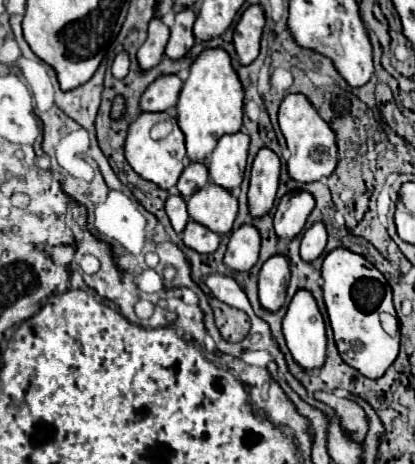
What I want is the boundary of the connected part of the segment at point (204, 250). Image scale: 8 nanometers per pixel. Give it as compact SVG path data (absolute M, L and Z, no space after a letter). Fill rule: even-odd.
M191 220L185 230L183 230L183 242L185 246L201 252L201 254L209 254L215 252L221 244L221 236L217 232L211 232L209 228L203 228L203 224L195 224L195 220Z

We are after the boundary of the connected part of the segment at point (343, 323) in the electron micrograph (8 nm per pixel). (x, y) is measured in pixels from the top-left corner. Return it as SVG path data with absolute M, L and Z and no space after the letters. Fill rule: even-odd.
M335 248L325 256L323 280L323 298L341 358L363 376L381 378L399 354L399 338L389 336L379 320L383 312L395 314L391 286L365 256L359 256L349 248Z

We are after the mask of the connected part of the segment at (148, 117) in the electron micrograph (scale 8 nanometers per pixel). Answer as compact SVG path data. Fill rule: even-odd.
M141 112L129 126L125 140L125 158L133 166L133 170L141 174L145 180L157 184L163 190L175 188L187 162L187 148L183 148L183 132L179 132L179 126L175 124L175 116L171 116L169 112ZM159 120L169 120L173 124L173 130L169 136L161 140L153 140L149 132Z

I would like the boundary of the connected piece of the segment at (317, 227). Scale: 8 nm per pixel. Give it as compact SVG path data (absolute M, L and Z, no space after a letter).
M315 222L311 228L305 230L301 240L301 258L307 262L313 262L319 258L327 244L327 226L323 222Z

